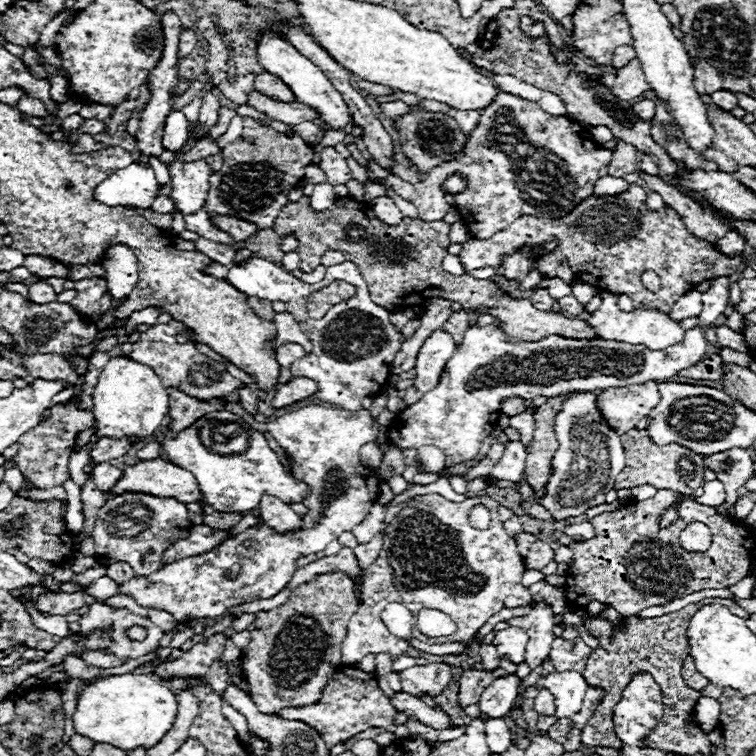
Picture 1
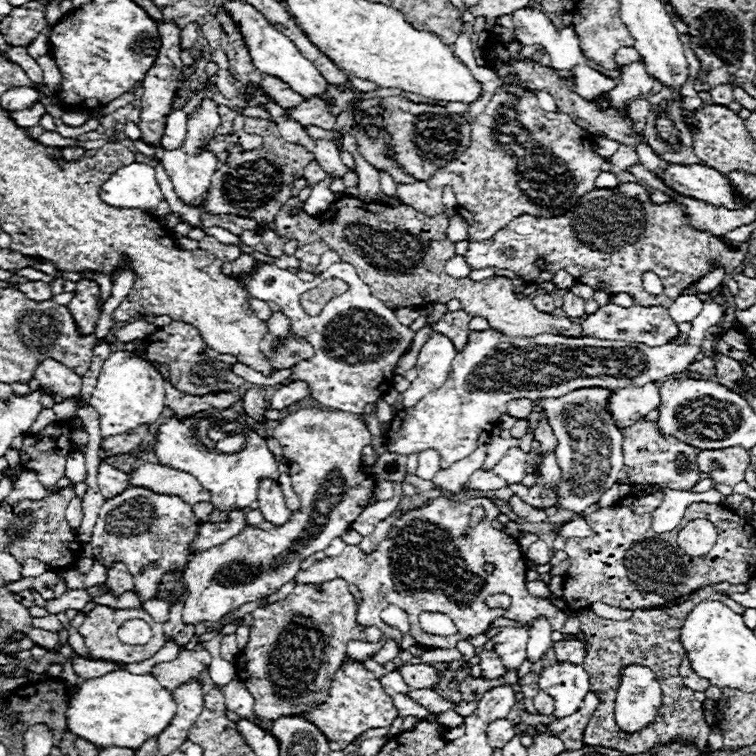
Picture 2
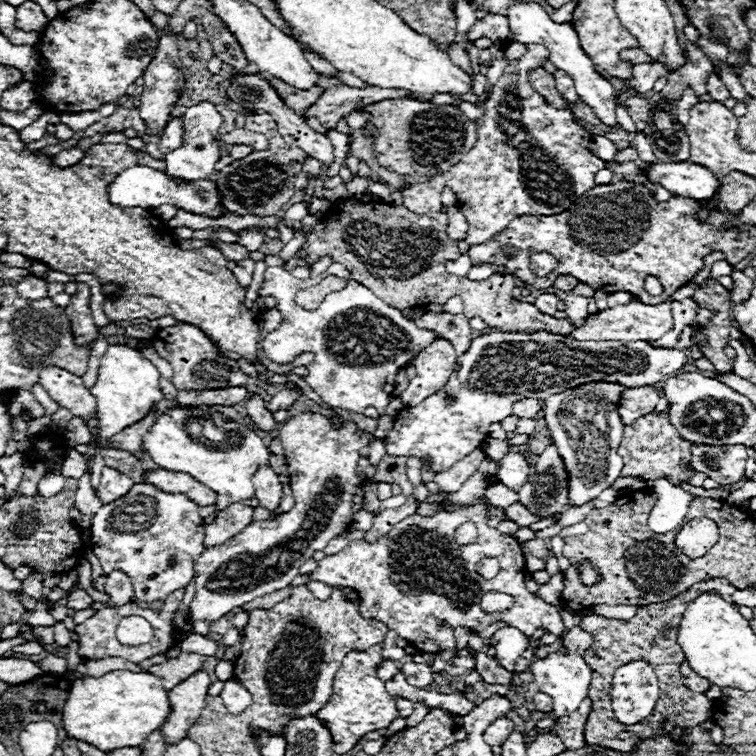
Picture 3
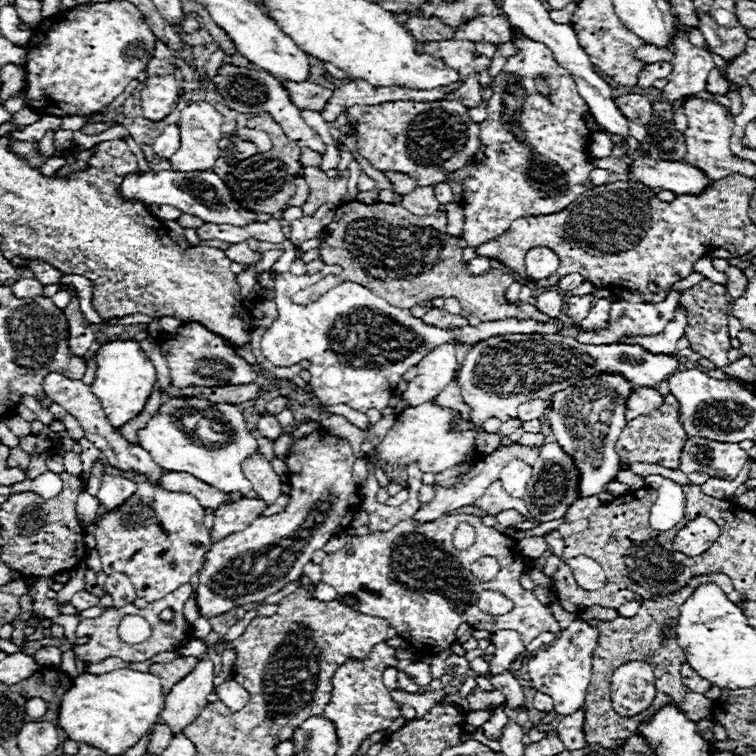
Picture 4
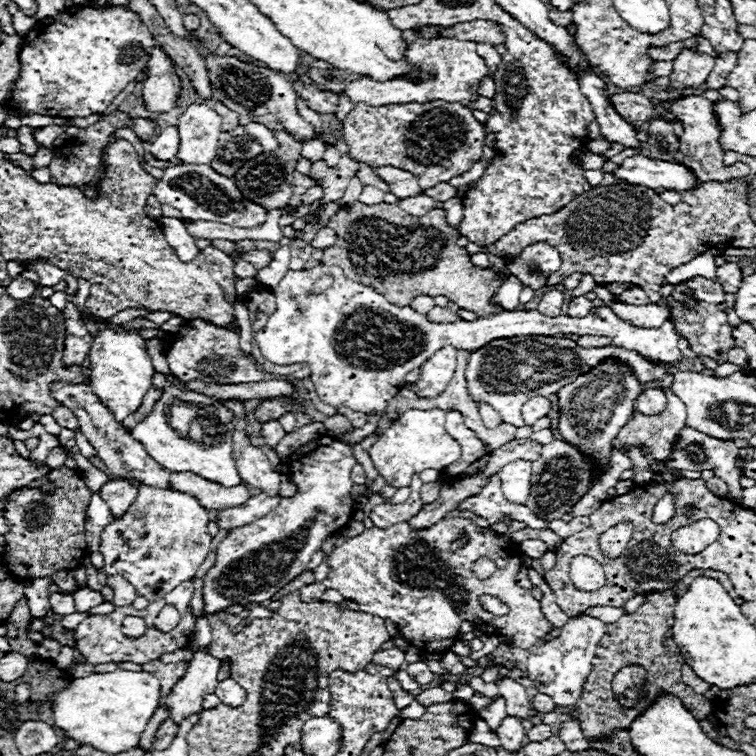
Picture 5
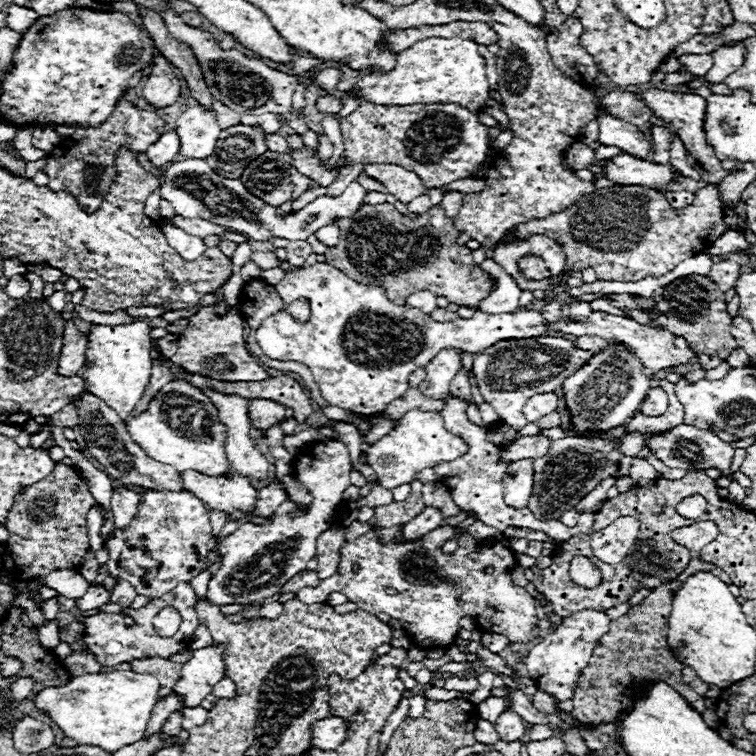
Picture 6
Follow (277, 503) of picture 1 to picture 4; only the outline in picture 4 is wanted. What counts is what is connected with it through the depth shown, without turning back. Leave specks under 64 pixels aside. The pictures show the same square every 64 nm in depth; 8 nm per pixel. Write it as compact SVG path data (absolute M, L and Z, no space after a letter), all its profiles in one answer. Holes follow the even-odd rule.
M252 456L242 466L246 472L246 478L252 482L254 492L260 500L264 500L268 506L276 502L276 498L282 494L282 482L280 476L272 470L270 462L264 456Z

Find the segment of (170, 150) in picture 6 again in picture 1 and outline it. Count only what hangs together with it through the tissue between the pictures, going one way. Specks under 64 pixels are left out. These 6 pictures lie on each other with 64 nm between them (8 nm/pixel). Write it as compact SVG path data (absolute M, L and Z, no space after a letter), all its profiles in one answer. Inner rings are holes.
M172 110L166 118L162 144L166 150L180 150L188 134L188 120L180 110Z

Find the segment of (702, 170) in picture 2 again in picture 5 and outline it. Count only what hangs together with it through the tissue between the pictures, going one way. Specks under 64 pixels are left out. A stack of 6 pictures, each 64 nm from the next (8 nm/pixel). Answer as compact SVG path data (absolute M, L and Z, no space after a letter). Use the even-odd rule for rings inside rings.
M640 154L626 158L614 170L614 176L630 184L642 184L656 192L664 192L664 190L686 192L686 190L694 190L700 182L698 176L684 164L650 160Z

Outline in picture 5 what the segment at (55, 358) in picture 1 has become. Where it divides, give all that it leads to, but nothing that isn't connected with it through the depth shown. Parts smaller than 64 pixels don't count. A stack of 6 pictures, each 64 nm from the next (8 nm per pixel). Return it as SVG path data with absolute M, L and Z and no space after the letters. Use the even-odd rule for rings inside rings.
M52 380L50 392L56 400L62 400L62 404L76 414L76 418L80 422L80 432L94 446L96 456L102 458L102 462L108 466L110 472L114 472L116 476L122 476L122 478L136 478L136 482L140 482L140 484L156 484L160 488L168 488L168 478L172 472L162 468L158 462L154 462L152 456L144 450L144 446L130 438L130 434L124 430L124 426L114 420L114 414L98 400L98 396L92 394L88 384L68 384L62 380Z

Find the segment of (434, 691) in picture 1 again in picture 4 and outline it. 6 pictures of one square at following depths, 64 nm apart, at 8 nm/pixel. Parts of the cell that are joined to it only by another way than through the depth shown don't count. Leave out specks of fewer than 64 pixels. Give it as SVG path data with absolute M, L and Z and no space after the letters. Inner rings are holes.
M412 662L412 664L408 664L406 668L404 668L404 672L410 676L410 680L414 682L414 684L418 684L418 686L426 686L426 684L430 684L434 678L432 678L432 674L430 674L430 666L428 664L424 664L424 662Z

